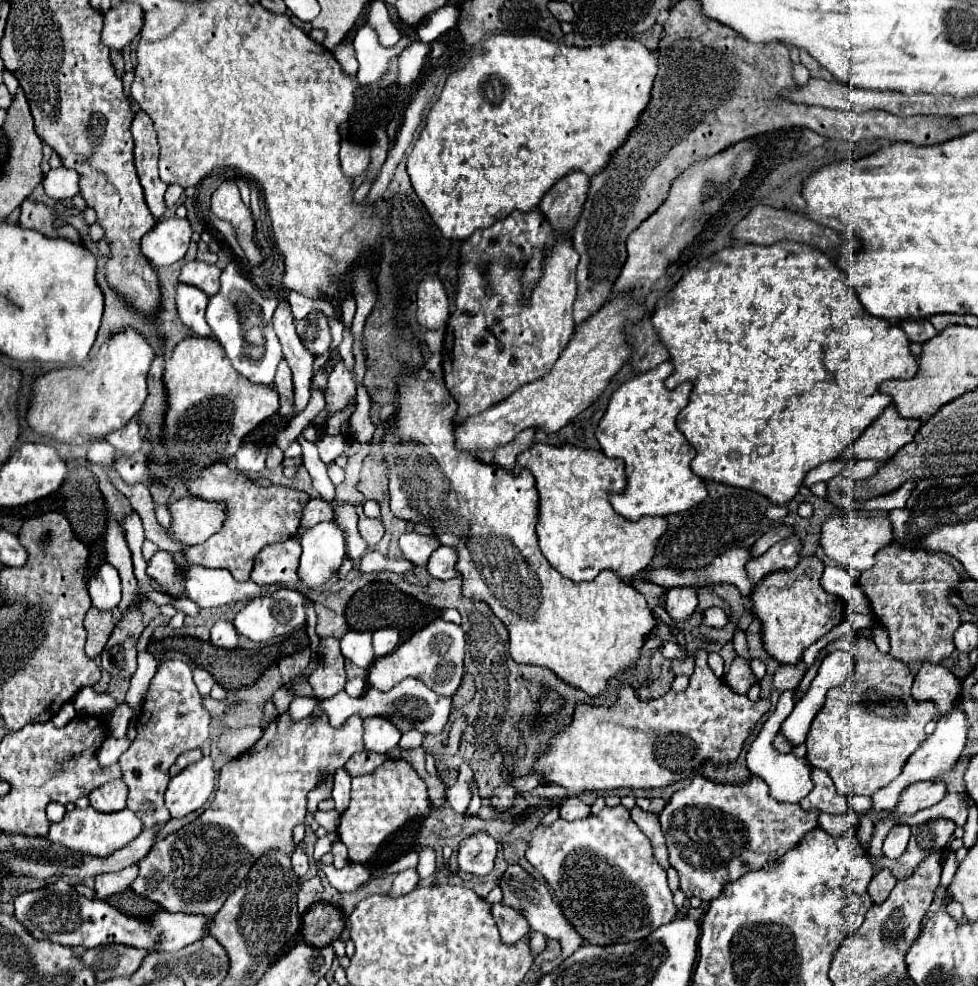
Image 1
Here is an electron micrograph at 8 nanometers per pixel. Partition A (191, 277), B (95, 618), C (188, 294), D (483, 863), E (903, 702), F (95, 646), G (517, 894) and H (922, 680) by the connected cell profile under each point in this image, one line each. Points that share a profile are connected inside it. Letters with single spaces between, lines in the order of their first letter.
A
B F
C
D
E
G
H

